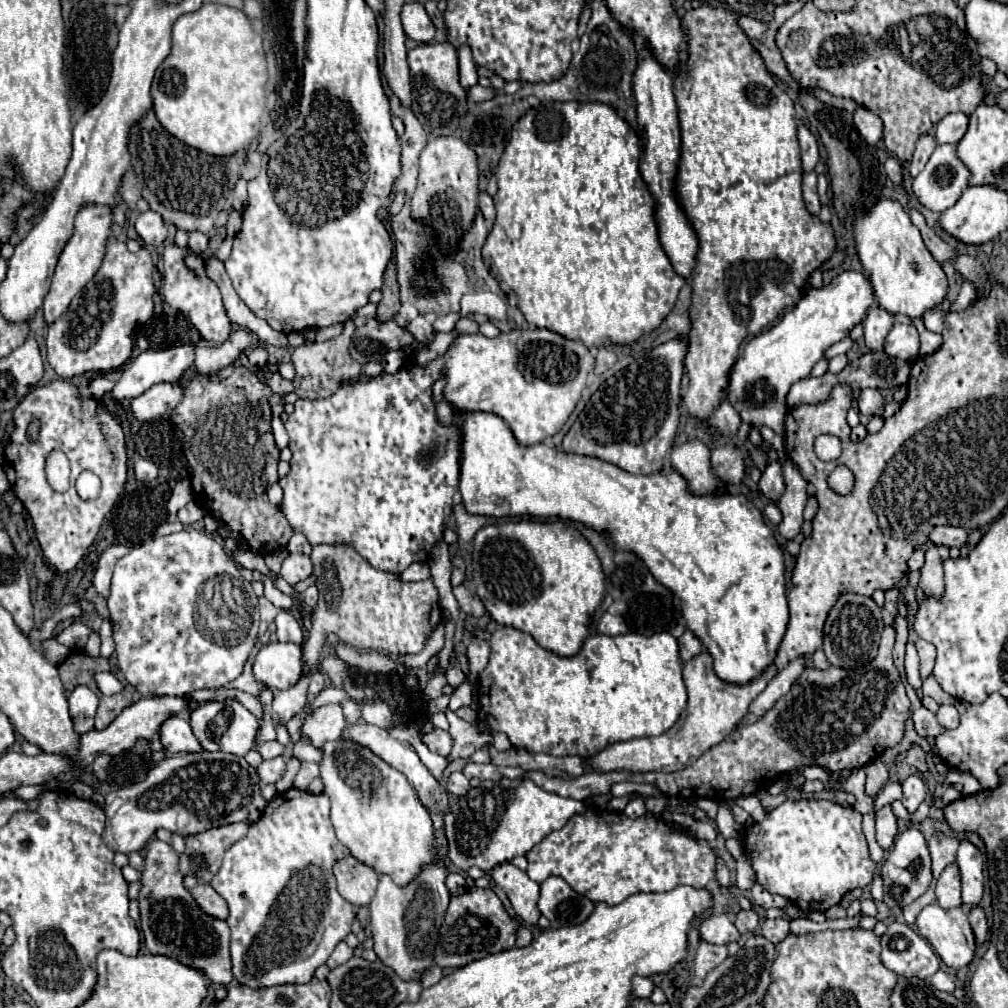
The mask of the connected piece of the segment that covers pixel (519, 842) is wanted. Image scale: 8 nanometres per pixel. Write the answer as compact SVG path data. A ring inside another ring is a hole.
M500 778L498 782L484 780L478 788L470 788L460 796L444 816L448 858L462 870L478 866L488 872L502 862L510 862L514 856L524 856L544 836L560 830L574 814L584 810L584 802L546 792L530 778Z

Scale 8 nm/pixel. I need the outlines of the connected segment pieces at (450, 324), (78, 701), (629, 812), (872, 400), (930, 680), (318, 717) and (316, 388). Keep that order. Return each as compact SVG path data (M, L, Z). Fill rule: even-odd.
M451 312L446 316L438 317L433 324L435 333L452 331L460 317L461 314L459 312Z
M76 686L74 692L68 696L68 704L70 704L70 716L74 722L74 730L78 730L78 734L92 730L94 714L98 708L96 694L86 686Z
M630 800L628 806L624 808L624 814L628 818L640 818L640 816L644 816L644 812L646 812L646 806L642 800Z
M866 388L866 390L862 390L862 394L860 394L860 398L858 398L858 408L860 408L860 414L862 414L864 418L870 418L870 416L882 412L882 408L884 408L884 398L880 396L878 390Z
M930 674L928 678L924 678L924 684L922 684L922 694L926 694L926 696L932 696L938 704L954 704L954 698L950 696L950 694L946 694L940 686L938 686L938 682L936 682L936 678Z
M326 704L316 708L312 714L308 714L302 734L310 738L310 742L316 748L322 748L326 740L338 740L346 728L346 718L342 714L340 704Z
M348 318L344 322L344 330L340 336L326 340L326 342L308 342L302 344L298 348L294 348L292 352L292 364L296 368L296 376L294 376L294 388L296 394L300 398L328 398L332 396L342 384L356 380L360 376L360 364L354 362L354 358L348 352L350 340L352 340L352 332L354 332L354 318Z

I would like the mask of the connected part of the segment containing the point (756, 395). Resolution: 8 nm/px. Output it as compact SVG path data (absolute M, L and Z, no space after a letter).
M846 270L824 288L812 288L784 318L770 330L754 336L738 360L730 368L726 400L748 426L768 426L776 434L784 434L784 418L788 414L786 394L790 386L806 376L824 352L846 338L850 330L862 322L874 300L872 284L860 272Z

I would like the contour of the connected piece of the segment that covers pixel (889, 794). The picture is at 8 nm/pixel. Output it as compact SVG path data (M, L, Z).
M900 782L886 784L886 786L880 790L880 794L876 796L876 808L874 808L874 810L890 804L894 798L900 798L900 796L902 796L902 784L900 784Z

